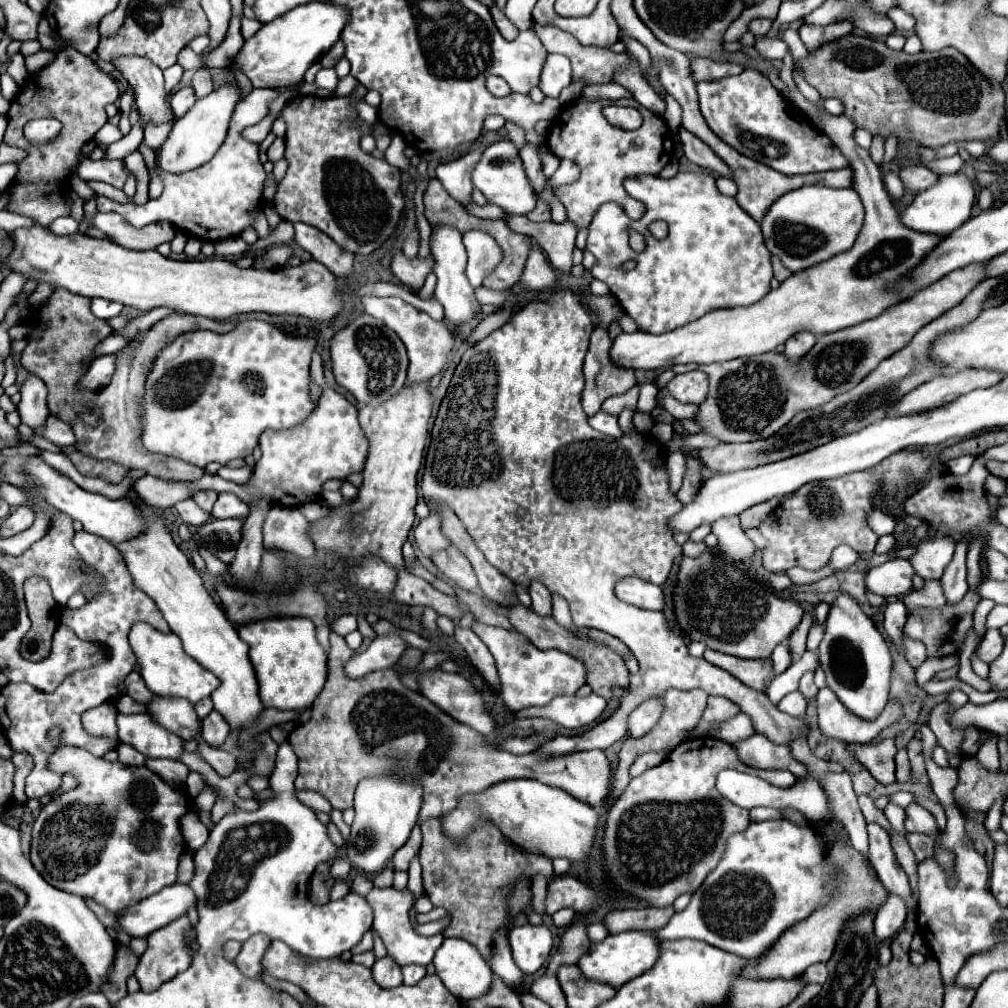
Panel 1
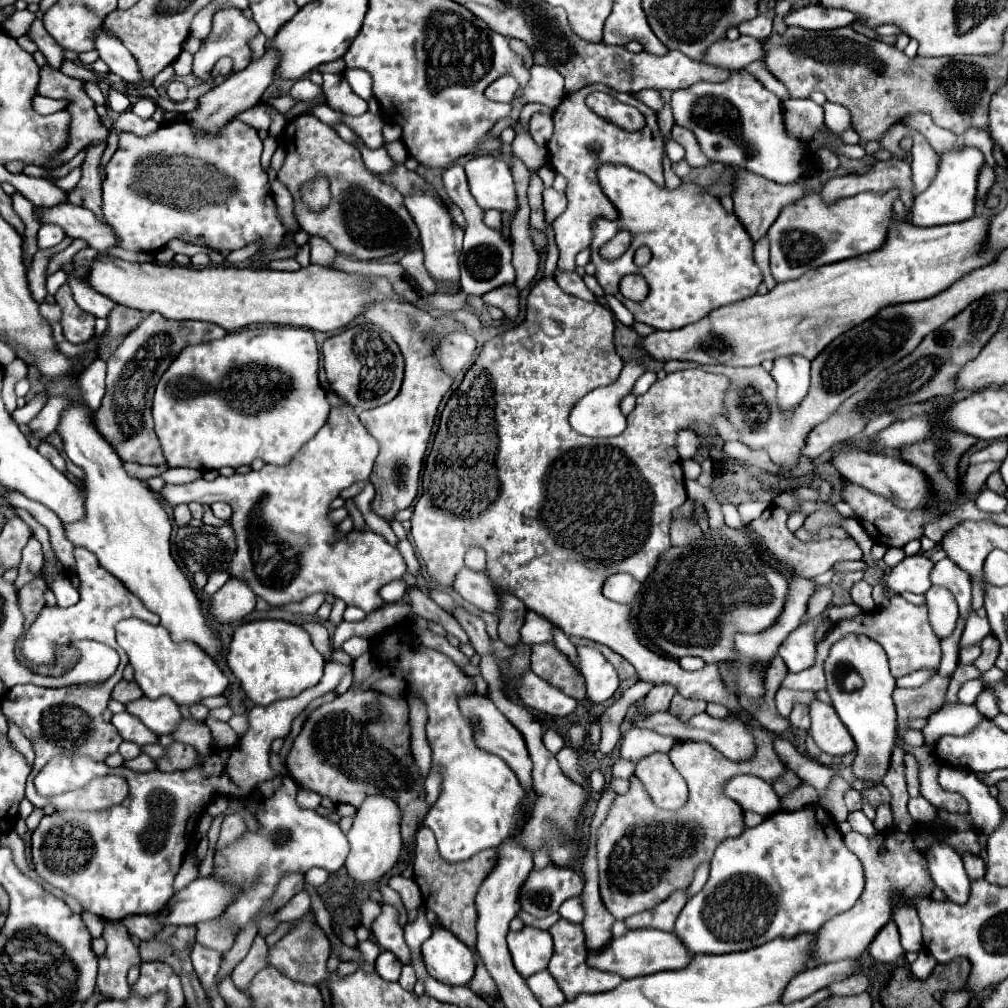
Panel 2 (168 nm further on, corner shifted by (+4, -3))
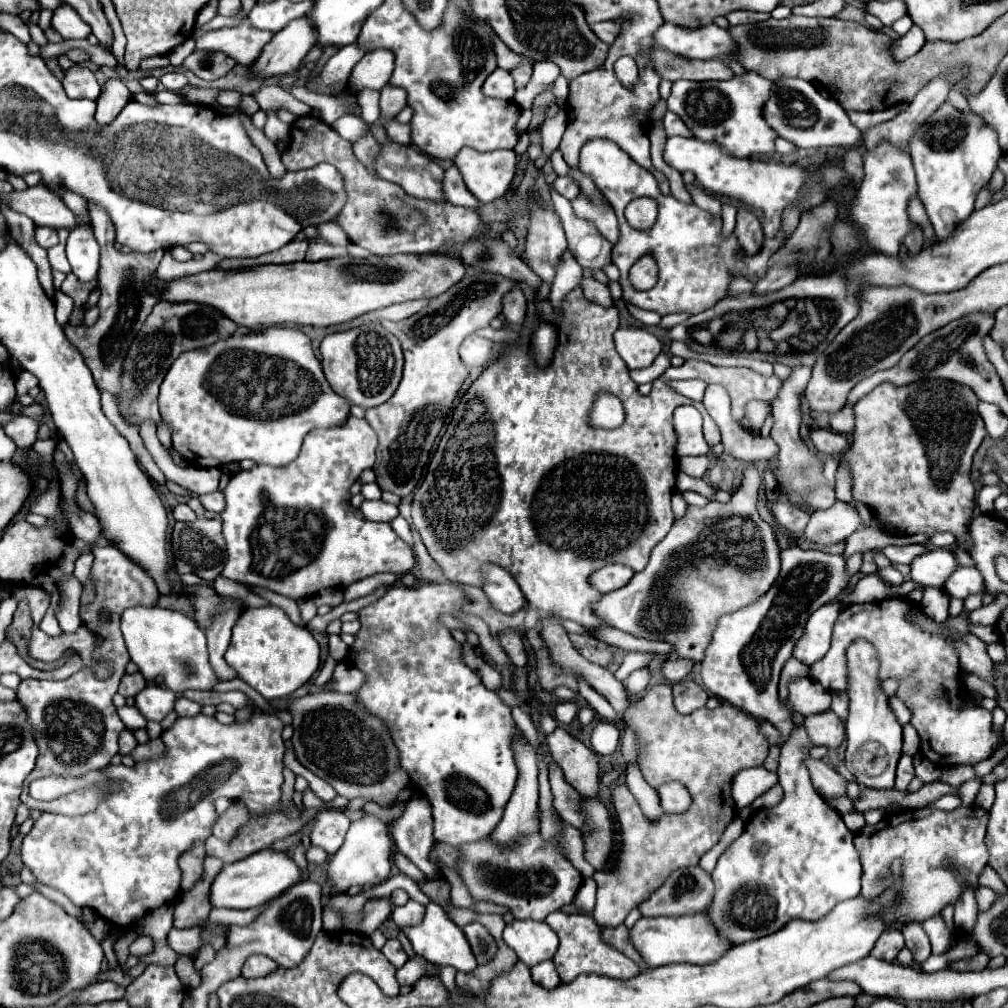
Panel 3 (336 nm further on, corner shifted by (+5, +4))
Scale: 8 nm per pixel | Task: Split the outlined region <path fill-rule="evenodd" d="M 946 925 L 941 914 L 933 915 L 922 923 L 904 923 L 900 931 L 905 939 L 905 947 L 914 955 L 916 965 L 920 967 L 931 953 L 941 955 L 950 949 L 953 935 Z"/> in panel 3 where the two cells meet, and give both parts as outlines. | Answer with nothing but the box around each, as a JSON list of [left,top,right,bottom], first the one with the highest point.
[[921,914,953,955],[900,921,932,967]]

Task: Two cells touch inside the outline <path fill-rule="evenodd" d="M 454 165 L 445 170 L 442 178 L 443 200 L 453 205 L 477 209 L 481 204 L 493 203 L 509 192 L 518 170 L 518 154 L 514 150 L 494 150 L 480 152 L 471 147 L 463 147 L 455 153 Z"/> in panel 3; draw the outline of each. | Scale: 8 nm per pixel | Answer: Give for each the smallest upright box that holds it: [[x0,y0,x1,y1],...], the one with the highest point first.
[[454,147,518,204],[441,165,481,210]]

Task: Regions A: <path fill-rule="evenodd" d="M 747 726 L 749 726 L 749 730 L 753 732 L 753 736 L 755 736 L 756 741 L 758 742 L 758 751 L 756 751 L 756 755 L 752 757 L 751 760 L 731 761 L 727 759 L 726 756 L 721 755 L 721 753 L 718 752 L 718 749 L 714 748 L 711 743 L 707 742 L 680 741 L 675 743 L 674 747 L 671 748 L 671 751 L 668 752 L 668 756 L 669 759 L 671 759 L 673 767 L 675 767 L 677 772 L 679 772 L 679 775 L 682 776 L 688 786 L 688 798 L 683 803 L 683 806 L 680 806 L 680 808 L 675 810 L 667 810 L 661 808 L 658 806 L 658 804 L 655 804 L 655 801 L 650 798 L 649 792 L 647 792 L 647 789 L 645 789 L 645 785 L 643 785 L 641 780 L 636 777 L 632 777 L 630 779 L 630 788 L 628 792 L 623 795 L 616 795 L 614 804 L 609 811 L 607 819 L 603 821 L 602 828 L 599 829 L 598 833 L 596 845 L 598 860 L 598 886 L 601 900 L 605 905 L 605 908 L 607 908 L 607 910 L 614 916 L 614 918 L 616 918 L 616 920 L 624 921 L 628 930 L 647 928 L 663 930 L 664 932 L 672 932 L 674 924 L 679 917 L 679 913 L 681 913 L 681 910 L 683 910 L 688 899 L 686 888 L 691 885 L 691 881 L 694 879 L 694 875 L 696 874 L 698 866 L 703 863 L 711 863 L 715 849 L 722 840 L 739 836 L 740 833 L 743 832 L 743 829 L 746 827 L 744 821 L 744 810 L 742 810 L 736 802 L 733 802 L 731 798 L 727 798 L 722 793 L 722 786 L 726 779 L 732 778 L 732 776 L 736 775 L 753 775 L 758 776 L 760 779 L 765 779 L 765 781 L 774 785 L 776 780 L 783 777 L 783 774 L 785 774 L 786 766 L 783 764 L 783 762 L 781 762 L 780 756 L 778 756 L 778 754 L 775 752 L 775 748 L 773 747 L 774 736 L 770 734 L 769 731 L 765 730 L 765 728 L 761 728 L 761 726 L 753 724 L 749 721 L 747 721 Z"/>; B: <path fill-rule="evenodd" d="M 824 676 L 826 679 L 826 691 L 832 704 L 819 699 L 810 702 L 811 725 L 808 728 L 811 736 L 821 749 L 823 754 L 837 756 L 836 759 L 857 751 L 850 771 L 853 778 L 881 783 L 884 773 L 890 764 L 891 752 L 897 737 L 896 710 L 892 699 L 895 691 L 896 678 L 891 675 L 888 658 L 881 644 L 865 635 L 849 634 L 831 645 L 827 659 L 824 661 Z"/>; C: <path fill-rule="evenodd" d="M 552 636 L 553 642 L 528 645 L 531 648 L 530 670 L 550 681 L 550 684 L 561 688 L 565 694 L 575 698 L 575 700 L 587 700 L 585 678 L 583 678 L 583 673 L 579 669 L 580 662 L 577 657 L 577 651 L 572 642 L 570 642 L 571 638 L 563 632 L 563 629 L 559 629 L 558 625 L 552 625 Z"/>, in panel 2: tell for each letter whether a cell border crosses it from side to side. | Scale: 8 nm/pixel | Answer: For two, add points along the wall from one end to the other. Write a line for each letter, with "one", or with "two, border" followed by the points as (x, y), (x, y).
A: two, border (685, 891), (677, 890), (650, 910), (633, 913), (623, 920)
B: two, border (832, 704), (832, 708), (838, 718), (853, 738), (856, 749)
C: two, border (553, 641), (565, 655), (578, 667)

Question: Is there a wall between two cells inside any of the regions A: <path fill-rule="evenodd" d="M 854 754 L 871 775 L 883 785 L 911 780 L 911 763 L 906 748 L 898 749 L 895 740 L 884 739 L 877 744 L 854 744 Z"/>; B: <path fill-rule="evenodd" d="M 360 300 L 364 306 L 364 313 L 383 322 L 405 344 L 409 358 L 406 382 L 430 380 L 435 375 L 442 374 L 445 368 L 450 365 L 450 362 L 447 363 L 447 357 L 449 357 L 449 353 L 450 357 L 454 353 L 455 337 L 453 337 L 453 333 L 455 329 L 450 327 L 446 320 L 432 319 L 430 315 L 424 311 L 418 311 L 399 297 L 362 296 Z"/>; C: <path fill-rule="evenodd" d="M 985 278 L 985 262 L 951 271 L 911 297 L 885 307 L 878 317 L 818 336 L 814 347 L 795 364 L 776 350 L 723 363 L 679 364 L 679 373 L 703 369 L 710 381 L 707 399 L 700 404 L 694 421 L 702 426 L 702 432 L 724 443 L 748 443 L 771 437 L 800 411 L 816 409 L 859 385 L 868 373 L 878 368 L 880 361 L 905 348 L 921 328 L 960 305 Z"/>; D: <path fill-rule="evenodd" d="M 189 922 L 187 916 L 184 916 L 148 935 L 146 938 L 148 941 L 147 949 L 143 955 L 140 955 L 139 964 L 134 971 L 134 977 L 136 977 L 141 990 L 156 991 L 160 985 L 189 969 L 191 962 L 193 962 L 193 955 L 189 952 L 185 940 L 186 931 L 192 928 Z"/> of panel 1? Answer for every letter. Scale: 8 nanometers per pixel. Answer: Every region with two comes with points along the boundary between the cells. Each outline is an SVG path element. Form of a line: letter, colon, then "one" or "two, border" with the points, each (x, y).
A: two, border (898, 749), (894, 756), (896, 781)
B: one
C: one
D: one

